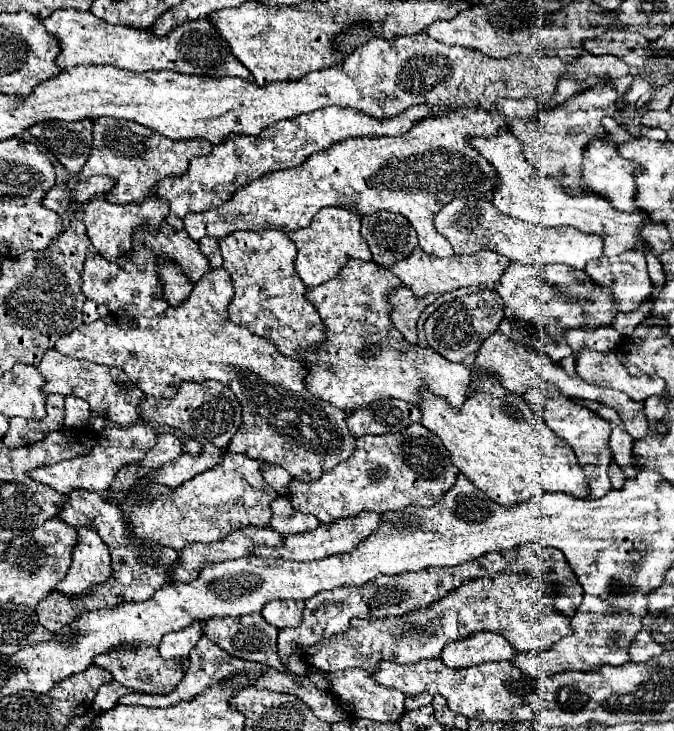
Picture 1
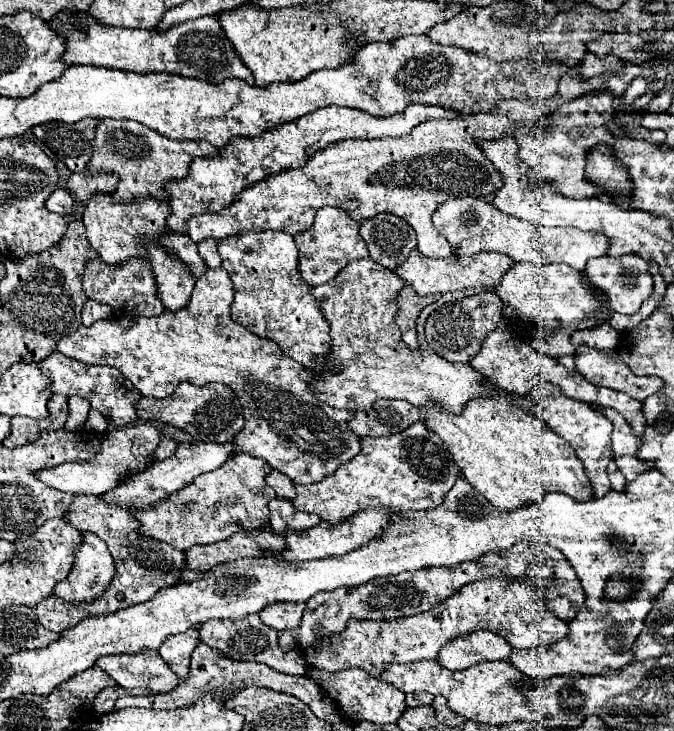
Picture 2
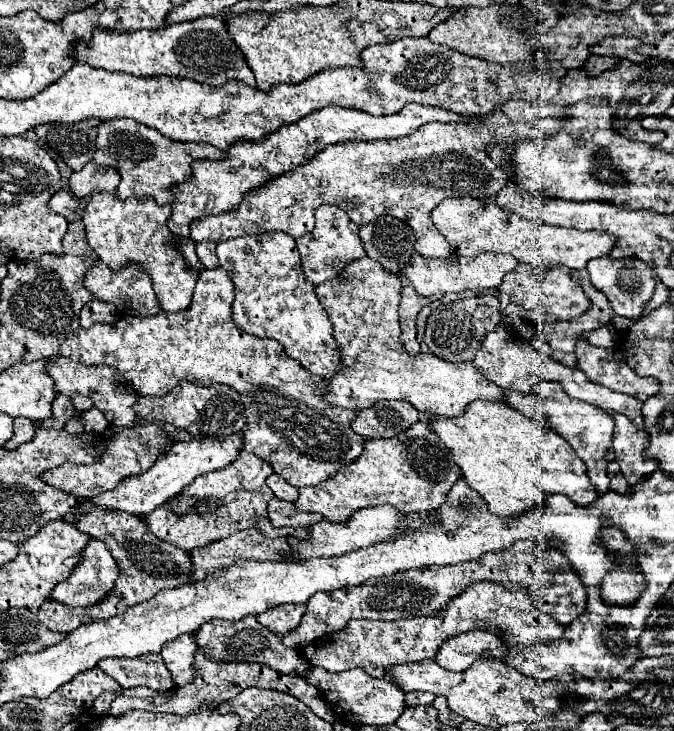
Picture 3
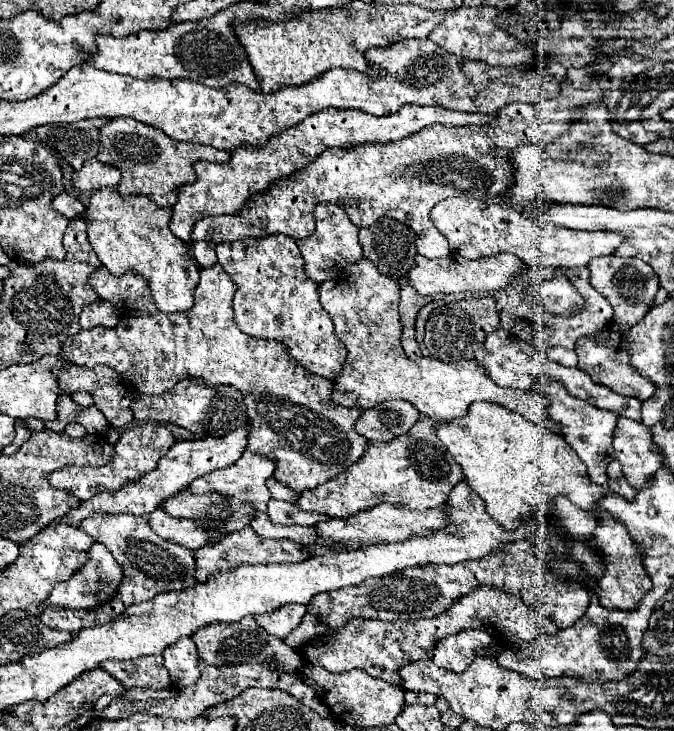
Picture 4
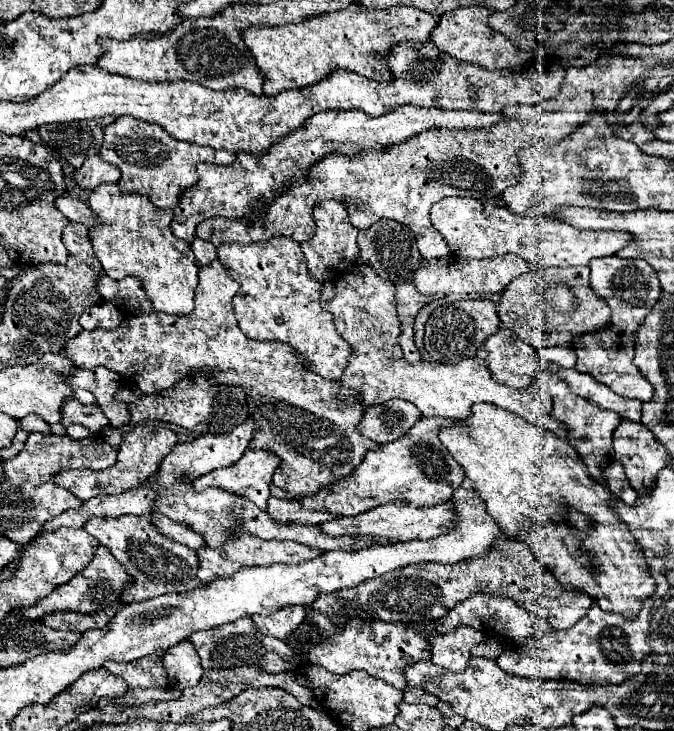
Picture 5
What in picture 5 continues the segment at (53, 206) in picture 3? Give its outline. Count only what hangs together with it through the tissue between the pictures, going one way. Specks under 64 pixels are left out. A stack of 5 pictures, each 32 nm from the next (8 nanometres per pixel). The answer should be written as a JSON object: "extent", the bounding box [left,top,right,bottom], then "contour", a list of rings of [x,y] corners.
{"extent":[56,194,96,226],"contour":[[[62,194],[60,198],[56,198],[56,208],[68,218],[68,220],[74,220],[74,222],[82,222],[86,226],[92,226],[96,224],[96,218],[92,216],[92,210],[82,202],[82,200],[76,200],[68,194]]]}

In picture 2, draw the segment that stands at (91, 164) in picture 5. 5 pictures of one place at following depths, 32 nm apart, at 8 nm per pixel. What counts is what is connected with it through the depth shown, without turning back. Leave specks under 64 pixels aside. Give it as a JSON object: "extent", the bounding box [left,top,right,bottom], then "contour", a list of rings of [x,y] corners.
{"extent":[68,174,118,202],"contour":[[[72,174],[70,180],[68,180],[68,190],[74,194],[76,200],[84,202],[88,200],[90,196],[94,196],[96,192],[102,192],[102,194],[108,194],[112,192],[112,188],[116,188],[118,180],[116,176],[106,176],[106,174]]]}

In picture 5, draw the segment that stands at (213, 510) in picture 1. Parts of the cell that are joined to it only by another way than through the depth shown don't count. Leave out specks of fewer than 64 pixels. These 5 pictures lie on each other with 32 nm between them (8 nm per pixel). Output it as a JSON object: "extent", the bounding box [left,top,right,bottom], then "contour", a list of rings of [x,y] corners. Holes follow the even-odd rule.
{"extent":[152,450,280,550],"contour":[[[246,450],[244,456],[236,464],[232,464],[228,468],[212,470],[212,472],[196,478],[192,486],[194,486],[196,492],[202,492],[206,488],[220,488],[220,490],[226,490],[226,492],[234,492],[240,498],[250,498],[250,502],[254,502],[260,510],[266,510],[266,502],[270,498],[268,484],[272,480],[274,470],[278,468],[278,464],[280,464],[280,460],[272,452],[266,452],[266,450]],[[156,512],[156,516],[152,516],[152,524],[156,528],[156,532],[160,532],[162,536],[176,540],[178,544],[184,544],[192,550],[198,550],[204,546],[204,536],[200,536],[200,532],[196,532],[194,528],[190,528],[190,524],[184,522],[174,522],[166,516],[160,516]]]}

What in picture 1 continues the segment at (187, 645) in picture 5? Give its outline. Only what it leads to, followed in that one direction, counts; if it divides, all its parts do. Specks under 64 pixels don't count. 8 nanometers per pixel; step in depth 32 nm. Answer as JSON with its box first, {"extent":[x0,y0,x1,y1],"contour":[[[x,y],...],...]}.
{"extent":[158,620,204,658],"contour":[[[194,620],[190,626],[178,632],[168,632],[158,646],[160,654],[164,654],[166,658],[188,658],[188,652],[196,646],[196,642],[202,636],[202,626],[204,622]]]}

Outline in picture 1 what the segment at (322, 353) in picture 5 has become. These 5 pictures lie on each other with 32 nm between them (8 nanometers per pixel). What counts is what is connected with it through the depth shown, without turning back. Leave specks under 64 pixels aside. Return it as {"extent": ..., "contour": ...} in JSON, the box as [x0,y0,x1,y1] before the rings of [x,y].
{"extent":[220,230,324,358],"contour":[[[264,230],[264,232],[234,232],[230,236],[220,238],[220,252],[224,260],[224,270],[230,274],[232,284],[234,284],[234,298],[228,304],[228,318],[250,330],[252,334],[258,334],[266,340],[270,340],[280,352],[298,358],[298,350],[310,350],[314,342],[324,340],[324,326],[314,310],[314,306],[306,300],[304,290],[306,286],[302,280],[296,276],[292,264],[296,258],[296,246],[286,240],[286,236],[280,230]]]}

